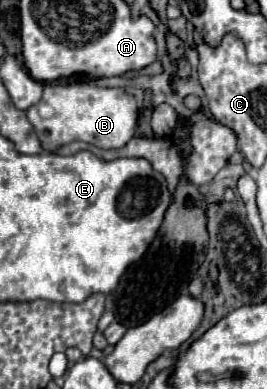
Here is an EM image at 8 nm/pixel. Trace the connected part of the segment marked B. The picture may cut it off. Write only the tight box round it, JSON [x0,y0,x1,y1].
[27,82,139,152]

